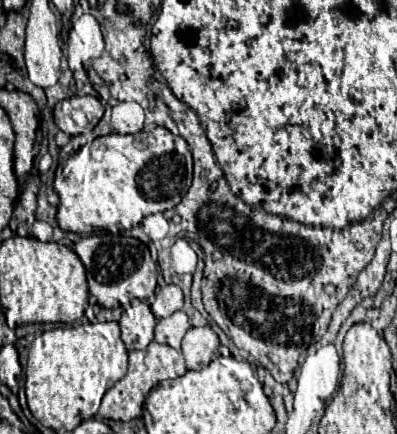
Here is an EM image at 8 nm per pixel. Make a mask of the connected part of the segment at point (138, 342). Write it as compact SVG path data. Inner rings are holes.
M132 300L118 324L122 328L122 342L128 350L144 350L154 340L156 318L150 306L142 300Z

